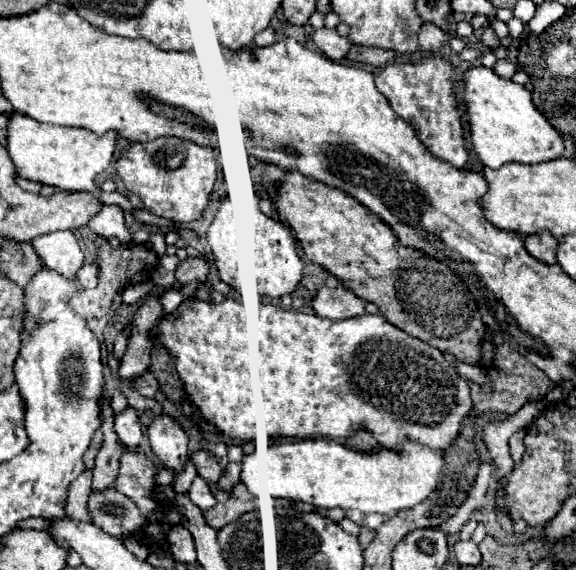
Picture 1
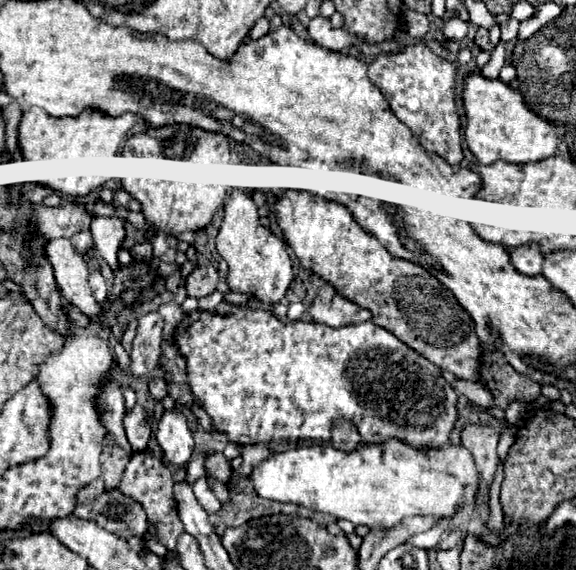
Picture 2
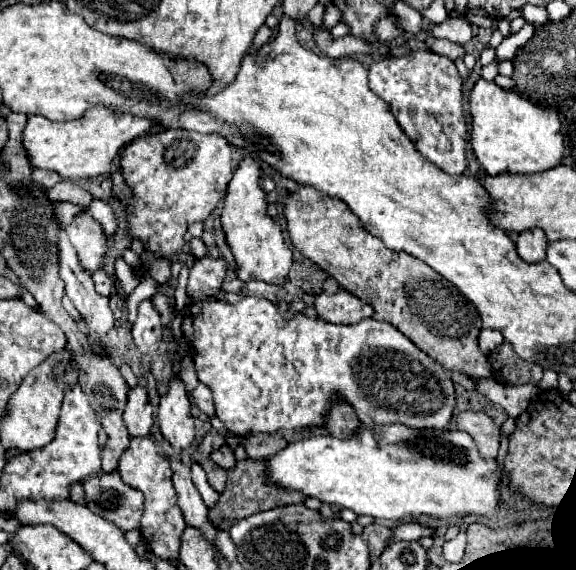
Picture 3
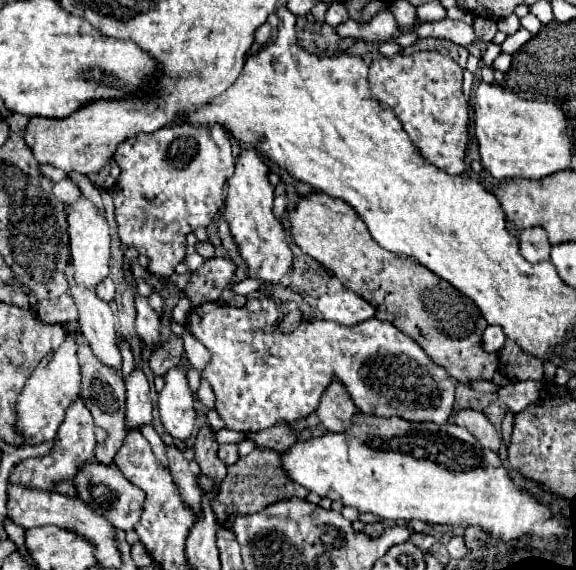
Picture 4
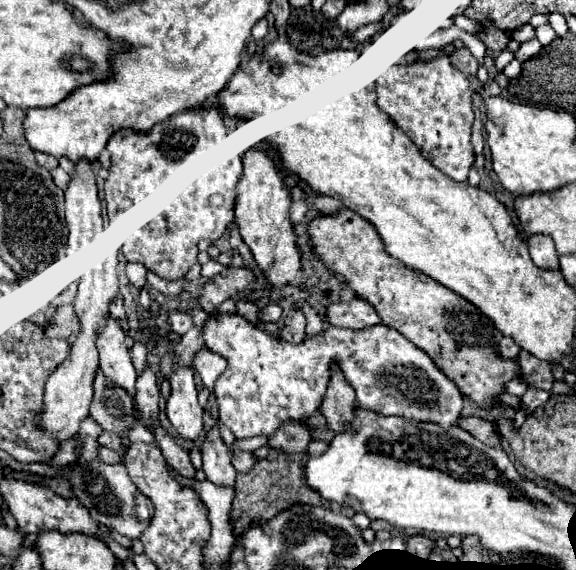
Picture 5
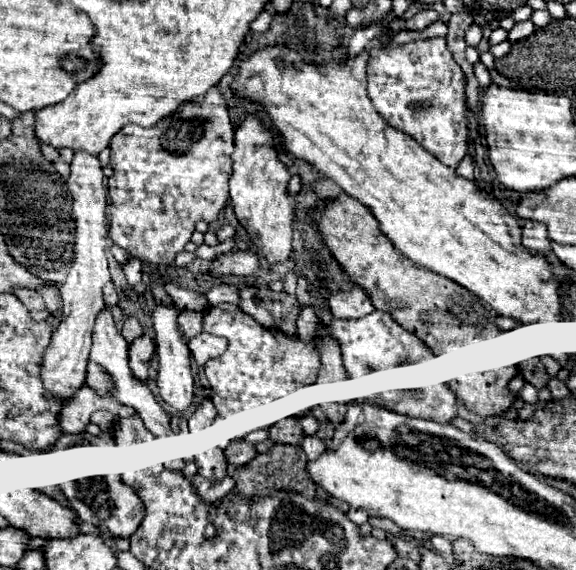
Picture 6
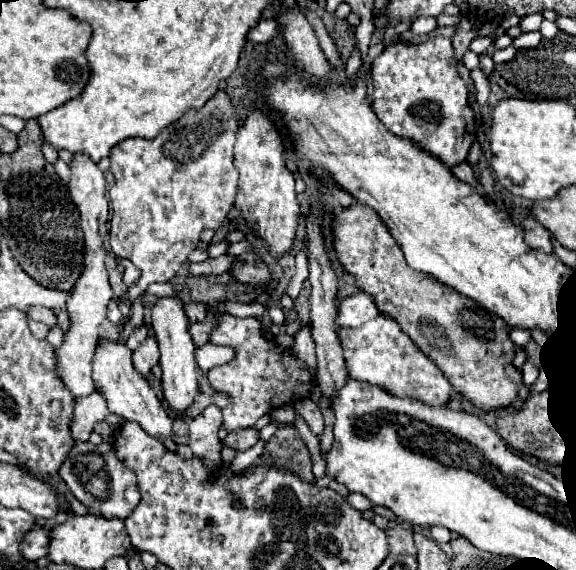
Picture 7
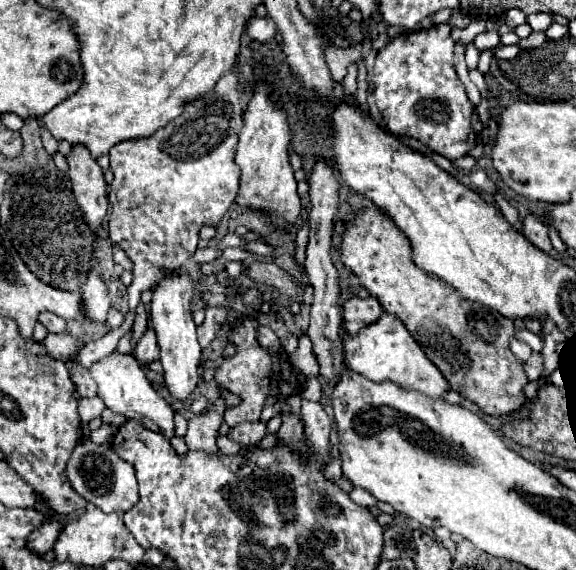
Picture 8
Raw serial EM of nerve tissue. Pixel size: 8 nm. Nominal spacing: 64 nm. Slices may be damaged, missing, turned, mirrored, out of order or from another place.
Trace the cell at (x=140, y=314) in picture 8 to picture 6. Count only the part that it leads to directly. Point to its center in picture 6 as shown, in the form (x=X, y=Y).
(x=132, y=329)

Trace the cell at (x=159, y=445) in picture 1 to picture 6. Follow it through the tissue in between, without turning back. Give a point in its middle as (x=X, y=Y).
(x=176, y=378)

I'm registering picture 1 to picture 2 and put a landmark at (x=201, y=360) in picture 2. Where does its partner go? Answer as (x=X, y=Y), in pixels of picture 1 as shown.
(x=198, y=349)

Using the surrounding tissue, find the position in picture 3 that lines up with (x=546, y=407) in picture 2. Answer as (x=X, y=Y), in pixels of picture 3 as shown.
(x=547, y=397)

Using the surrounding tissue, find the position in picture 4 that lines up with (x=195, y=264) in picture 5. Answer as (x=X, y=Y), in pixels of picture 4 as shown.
(x=188, y=256)

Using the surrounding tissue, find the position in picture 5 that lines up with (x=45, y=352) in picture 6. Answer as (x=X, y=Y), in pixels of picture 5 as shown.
(x=57, y=375)

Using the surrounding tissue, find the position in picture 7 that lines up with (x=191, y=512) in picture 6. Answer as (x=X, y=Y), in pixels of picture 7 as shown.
(x=189, y=503)

